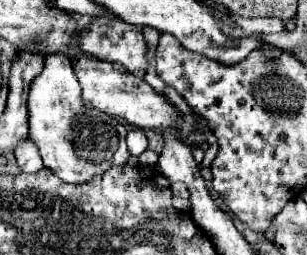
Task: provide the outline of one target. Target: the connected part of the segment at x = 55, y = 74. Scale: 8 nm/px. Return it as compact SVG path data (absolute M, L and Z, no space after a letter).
M45 56L43 70L29 88L27 110L29 140L39 148L43 166L53 170L53 174L63 182L83 184L93 176L103 174L111 166L127 164L127 128L119 118L103 114L101 110L83 102L81 86L69 56Z

